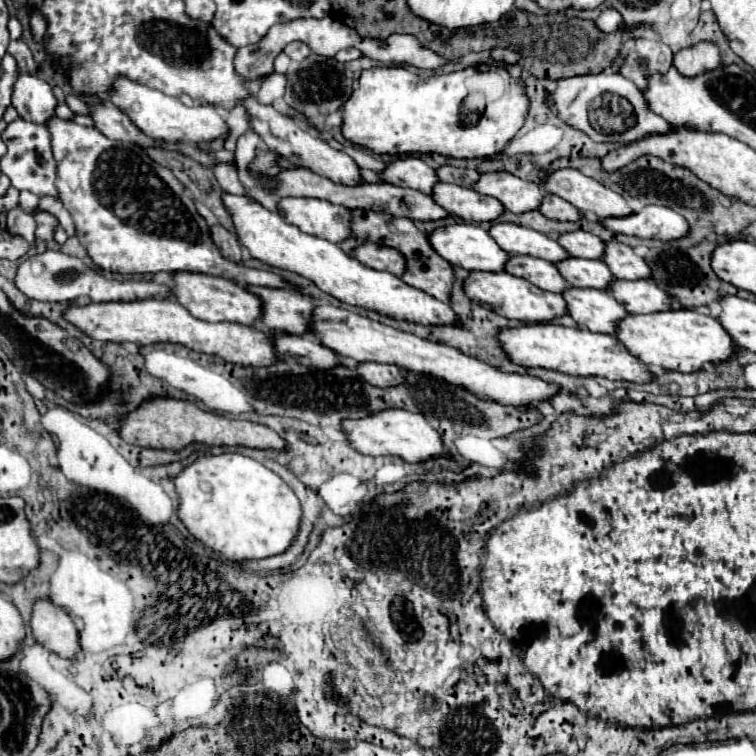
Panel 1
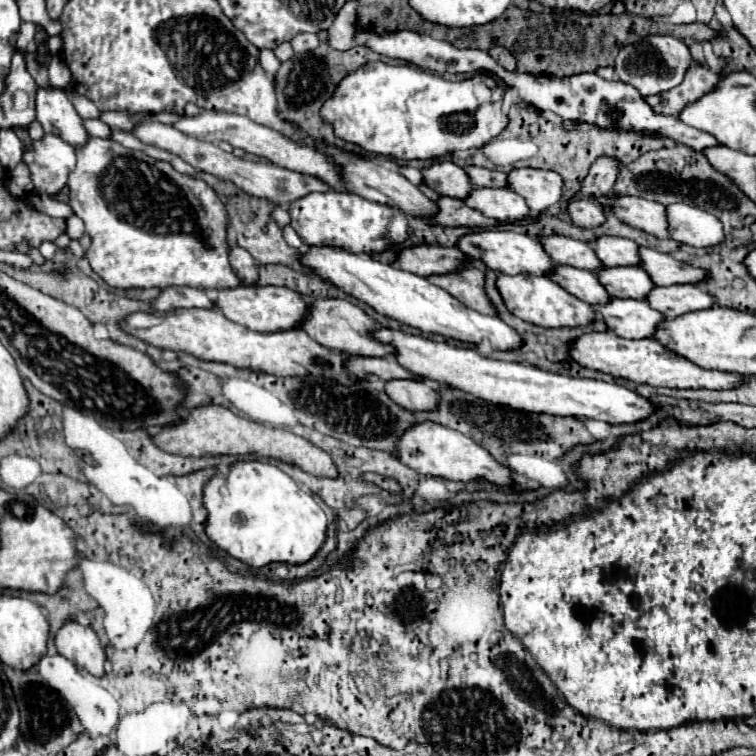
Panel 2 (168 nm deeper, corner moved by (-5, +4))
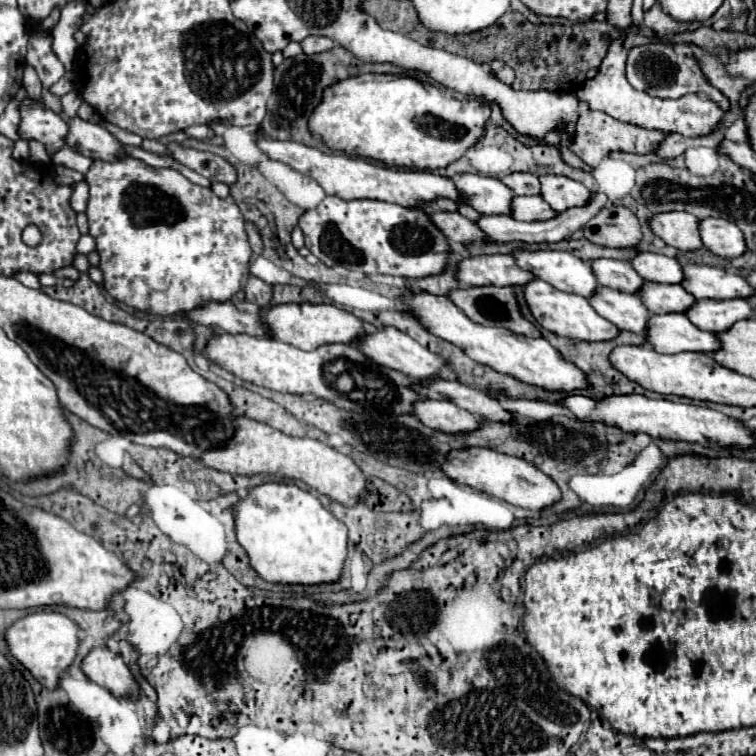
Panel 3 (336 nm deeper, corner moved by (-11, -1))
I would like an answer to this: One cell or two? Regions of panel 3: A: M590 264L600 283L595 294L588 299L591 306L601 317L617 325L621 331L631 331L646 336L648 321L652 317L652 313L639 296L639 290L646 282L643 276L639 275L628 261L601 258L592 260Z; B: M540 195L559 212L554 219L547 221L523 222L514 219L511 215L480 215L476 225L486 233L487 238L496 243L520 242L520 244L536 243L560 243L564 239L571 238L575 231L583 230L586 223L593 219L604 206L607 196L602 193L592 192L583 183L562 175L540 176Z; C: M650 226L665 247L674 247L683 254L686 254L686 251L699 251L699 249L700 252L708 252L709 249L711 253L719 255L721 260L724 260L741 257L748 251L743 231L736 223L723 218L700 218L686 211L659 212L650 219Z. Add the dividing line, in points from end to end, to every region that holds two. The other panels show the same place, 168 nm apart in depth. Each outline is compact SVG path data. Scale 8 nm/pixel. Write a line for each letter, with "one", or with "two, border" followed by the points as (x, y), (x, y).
A: two, border (600, 286), (609, 286), (612, 289), (638, 294)
B: two, border (594, 192), (583, 206), (572, 206), (559, 212)
C: two, border (702, 218), (699, 224), (699, 234), (704, 250)

